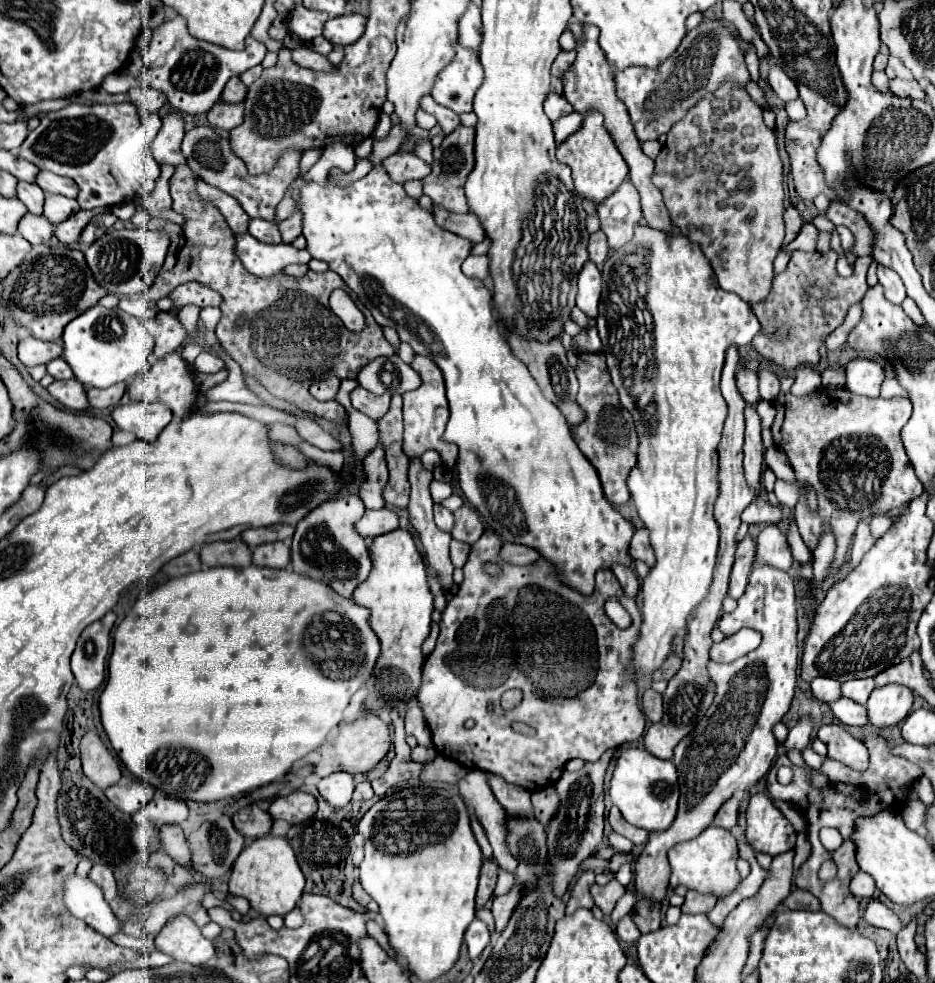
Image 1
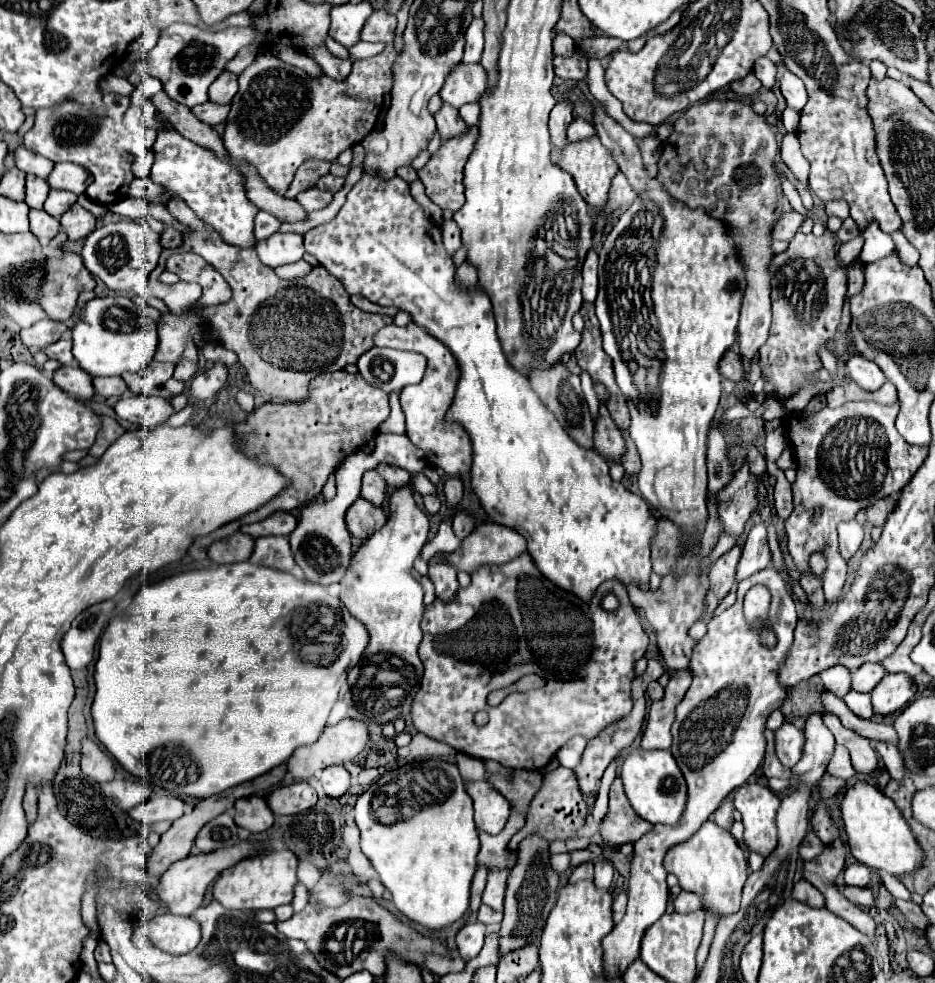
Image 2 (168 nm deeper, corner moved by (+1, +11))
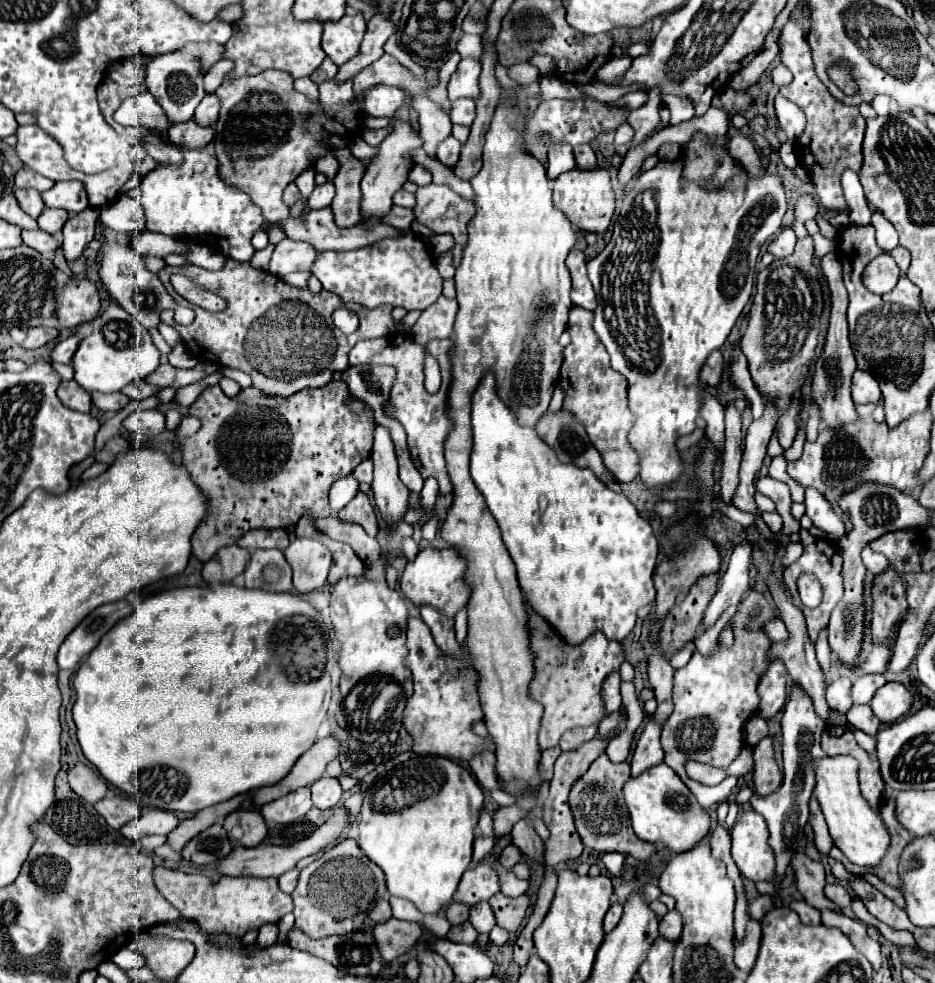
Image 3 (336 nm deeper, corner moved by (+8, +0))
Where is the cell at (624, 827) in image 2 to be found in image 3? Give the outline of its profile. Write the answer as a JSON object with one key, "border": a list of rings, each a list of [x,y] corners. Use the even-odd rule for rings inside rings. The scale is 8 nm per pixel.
{"border":[[[600,755],[588,767],[588,771],[580,779],[576,779],[576,783],[572,783],[570,809],[574,815],[576,831],[586,847],[590,847],[598,853],[618,851],[624,855],[632,855],[640,861],[648,861],[650,857],[656,855],[658,849],[656,849],[656,845],[638,839],[636,833],[632,831],[628,807],[626,807],[624,795],[622,795],[622,787],[628,779],[630,779],[630,763],[628,761],[612,763],[608,759],[608,755]]]}

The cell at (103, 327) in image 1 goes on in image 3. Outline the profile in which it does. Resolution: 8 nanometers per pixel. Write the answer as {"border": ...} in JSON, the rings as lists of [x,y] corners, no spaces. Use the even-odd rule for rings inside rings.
{"border":[[[118,303],[108,305],[102,315],[92,321],[92,333],[80,341],[74,353],[74,381],[88,393],[114,393],[132,381],[146,379],[160,365],[160,351],[154,347],[150,333],[128,315]]]}

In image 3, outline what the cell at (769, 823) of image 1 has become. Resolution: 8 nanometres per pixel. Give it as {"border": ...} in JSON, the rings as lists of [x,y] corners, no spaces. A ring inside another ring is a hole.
{"border":[[[746,809],[732,827],[732,857],[746,879],[754,883],[772,883],[776,879],[776,861],[768,845],[766,821],[752,809]]]}

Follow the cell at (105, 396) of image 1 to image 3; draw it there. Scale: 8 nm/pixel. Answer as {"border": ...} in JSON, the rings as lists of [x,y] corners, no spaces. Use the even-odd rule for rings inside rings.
{"border":[[[92,393],[92,403],[100,411],[120,411],[130,403],[130,399],[124,393]]]}

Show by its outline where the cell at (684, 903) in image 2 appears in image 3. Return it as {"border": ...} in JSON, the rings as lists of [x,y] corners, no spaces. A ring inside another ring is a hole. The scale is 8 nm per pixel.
{"border":[[[668,911],[660,919],[660,929],[658,931],[660,931],[660,937],[676,941],[680,937],[680,933],[682,933],[682,919],[680,919],[680,915],[676,911]]]}

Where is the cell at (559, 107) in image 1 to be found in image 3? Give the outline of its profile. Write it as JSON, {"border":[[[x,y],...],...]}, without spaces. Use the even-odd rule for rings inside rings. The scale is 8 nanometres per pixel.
{"border":[[[568,143],[552,145],[548,151],[548,161],[546,161],[548,179],[554,181],[558,175],[562,175],[564,171],[570,171],[570,169],[576,169],[572,147]]]}

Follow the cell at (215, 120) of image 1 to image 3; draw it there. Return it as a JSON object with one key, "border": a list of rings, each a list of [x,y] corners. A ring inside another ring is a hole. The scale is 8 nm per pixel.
{"border":[[[194,119],[172,125],[168,129],[168,141],[176,147],[182,149],[202,149],[214,139],[214,129],[212,127],[200,127]]]}

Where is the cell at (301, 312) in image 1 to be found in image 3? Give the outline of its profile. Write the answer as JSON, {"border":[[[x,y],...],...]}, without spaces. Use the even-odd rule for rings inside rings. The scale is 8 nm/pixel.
{"border":[[[228,259],[220,271],[206,271],[196,265],[166,267],[158,273],[168,293],[176,303],[194,309],[196,317],[190,325],[178,325],[174,311],[160,315],[162,323],[174,327],[192,357],[200,361],[212,361],[222,367],[234,367],[252,375],[252,385],[266,395],[292,395],[308,387],[324,387],[330,383],[334,371],[348,369],[348,353],[362,339],[374,339],[390,335],[396,327],[392,319],[394,307],[378,307],[368,311],[358,303],[348,303],[350,309],[360,315],[360,327],[352,335],[340,333],[332,323],[332,311],[342,305],[338,295],[328,291],[310,293],[284,283],[280,277],[254,269],[250,263]],[[182,273],[200,287],[220,295],[226,301],[226,309],[220,313],[206,311],[198,305],[190,305],[170,285],[170,277]]]}

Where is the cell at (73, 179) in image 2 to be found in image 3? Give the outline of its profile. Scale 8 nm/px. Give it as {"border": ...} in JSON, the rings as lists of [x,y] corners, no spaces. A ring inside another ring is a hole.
{"border":[[[58,181],[52,189],[42,193],[42,199],[46,207],[64,209],[70,215],[80,213],[90,205],[84,187],[78,181]]]}

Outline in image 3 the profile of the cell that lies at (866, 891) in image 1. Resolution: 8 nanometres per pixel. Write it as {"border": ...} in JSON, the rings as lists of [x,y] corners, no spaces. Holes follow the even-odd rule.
{"border":[[[826,885],[824,887],[824,895],[830,899],[830,901],[834,901],[838,907],[848,907],[850,905],[850,901],[852,901],[852,897],[850,897],[850,893],[842,887],[842,885]]]}

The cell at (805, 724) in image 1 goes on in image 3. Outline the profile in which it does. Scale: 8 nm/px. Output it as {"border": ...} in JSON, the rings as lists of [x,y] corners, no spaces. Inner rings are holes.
{"border":[[[766,737],[754,747],[754,795],[768,797],[782,783],[782,771],[774,759],[772,741]]]}

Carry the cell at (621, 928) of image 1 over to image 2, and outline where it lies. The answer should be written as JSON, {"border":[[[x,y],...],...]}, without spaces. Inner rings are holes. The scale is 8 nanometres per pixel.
{"border":[[[621,892],[615,896],[613,900],[613,922],[621,922],[621,918],[625,916],[625,906],[627,906],[627,894]]]}

